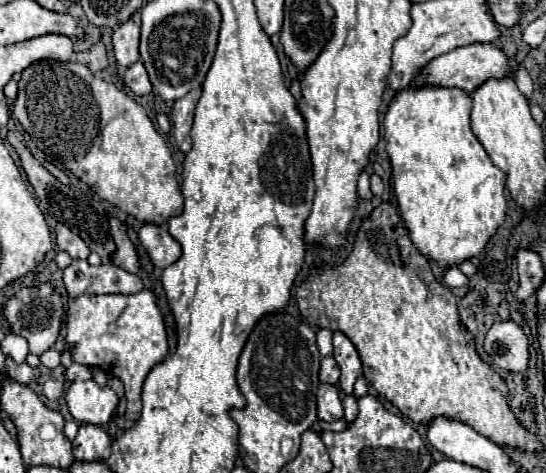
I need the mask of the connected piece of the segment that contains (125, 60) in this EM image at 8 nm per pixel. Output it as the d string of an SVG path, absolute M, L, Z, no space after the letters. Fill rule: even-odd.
M128 19L114 31L112 45L114 45L114 55L118 65L130 67L134 61L140 59L138 41L140 41L140 25L134 19Z

